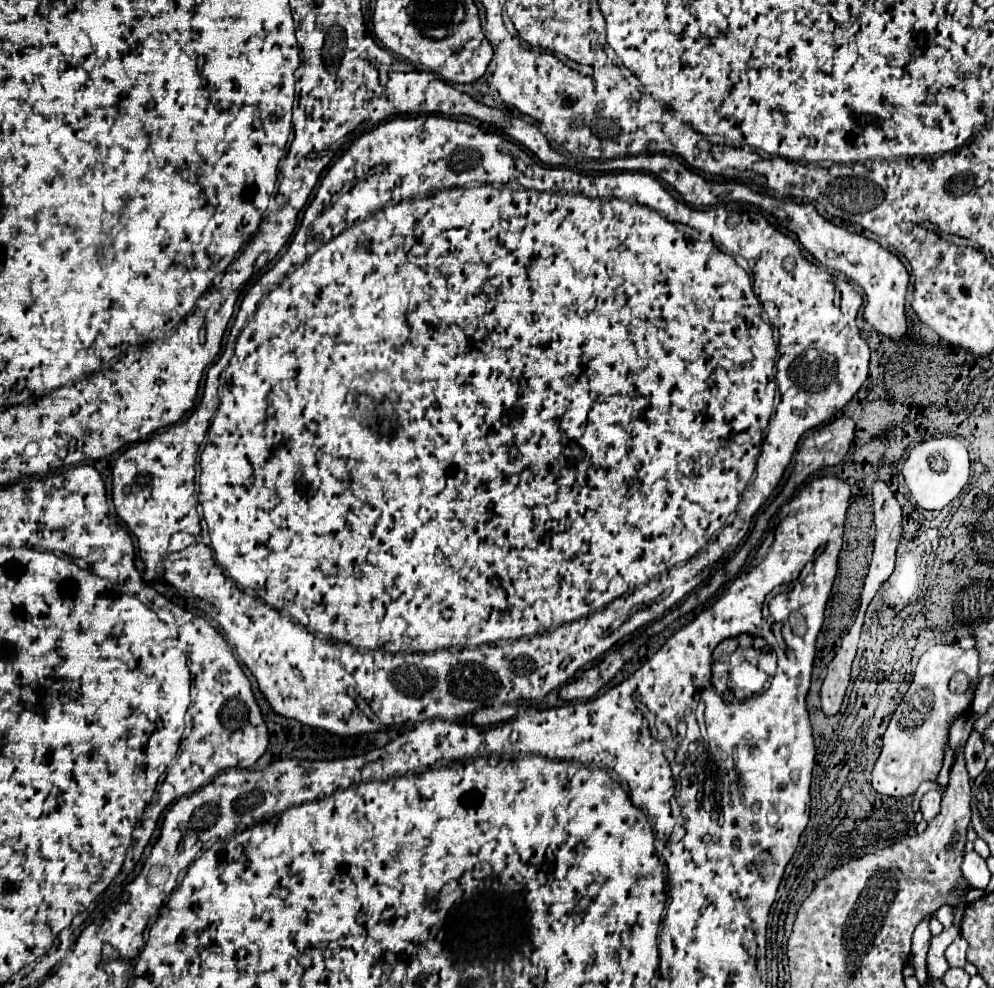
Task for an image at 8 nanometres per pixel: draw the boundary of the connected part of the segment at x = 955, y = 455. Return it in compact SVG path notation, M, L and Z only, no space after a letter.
M954 437L928 439L910 451L910 457L906 459L902 473L912 497L922 509L944 509L950 501L954 501L960 495L960 491L968 483L968 451Z

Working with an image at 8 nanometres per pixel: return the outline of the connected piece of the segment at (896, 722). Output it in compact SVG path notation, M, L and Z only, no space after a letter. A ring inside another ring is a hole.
M940 643L930 647L918 661L914 679L902 703L894 711L884 733L882 753L872 771L872 787L880 795L908 797L914 795L920 783L936 781L944 763L944 741L956 717L964 715L974 699L974 681L978 677L978 651L962 649L958 643ZM948 671L964 671L970 677L966 693L948 691Z

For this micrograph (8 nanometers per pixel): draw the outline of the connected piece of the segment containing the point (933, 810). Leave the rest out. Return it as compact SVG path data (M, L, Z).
M928 791L922 797L920 811L922 811L922 815L924 815L926 821L932 821L940 813L940 801L942 801L942 795L938 791Z

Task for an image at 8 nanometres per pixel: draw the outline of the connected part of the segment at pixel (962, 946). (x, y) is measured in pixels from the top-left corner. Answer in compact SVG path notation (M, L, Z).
M958 935L952 945L948 945L946 959L950 959L952 967L964 967L966 965L966 949L968 949L968 941L962 935Z

